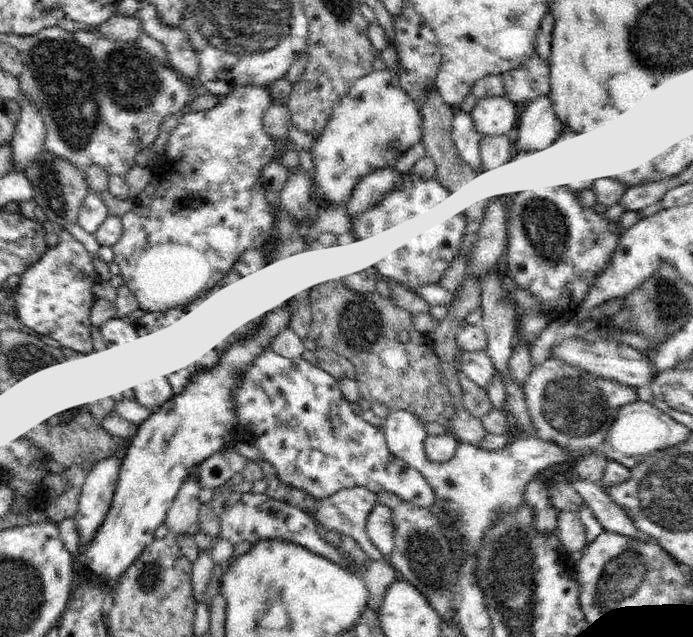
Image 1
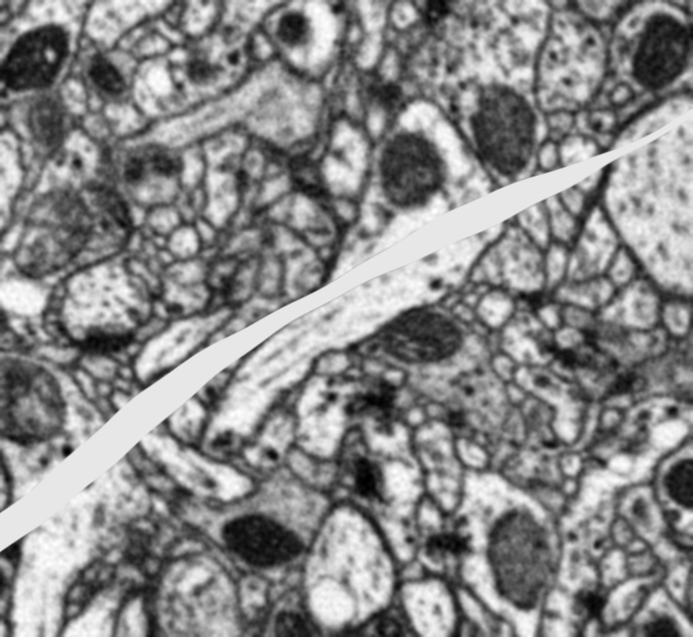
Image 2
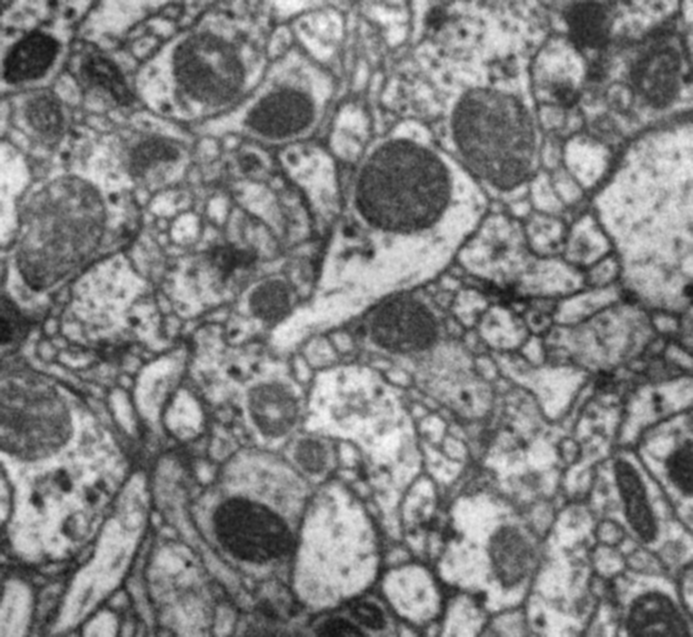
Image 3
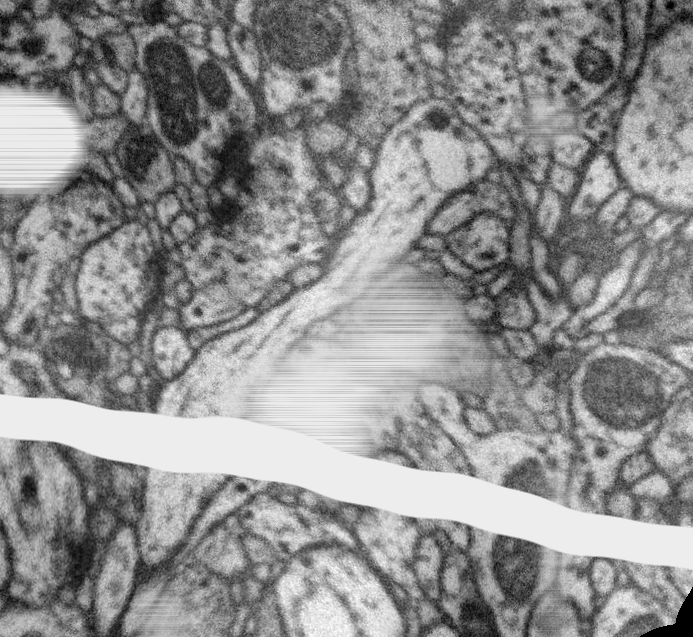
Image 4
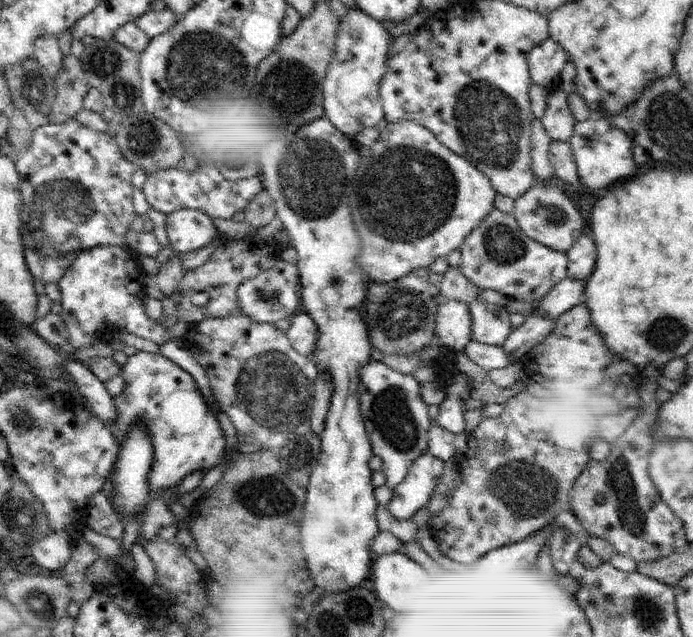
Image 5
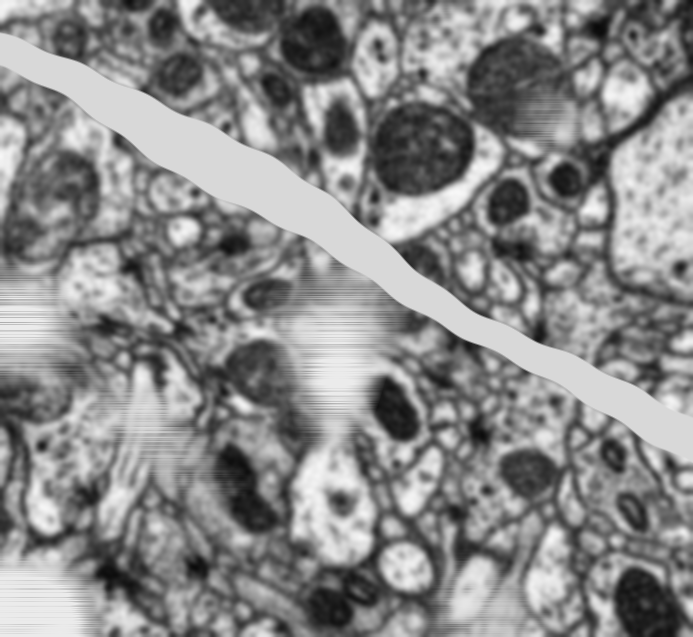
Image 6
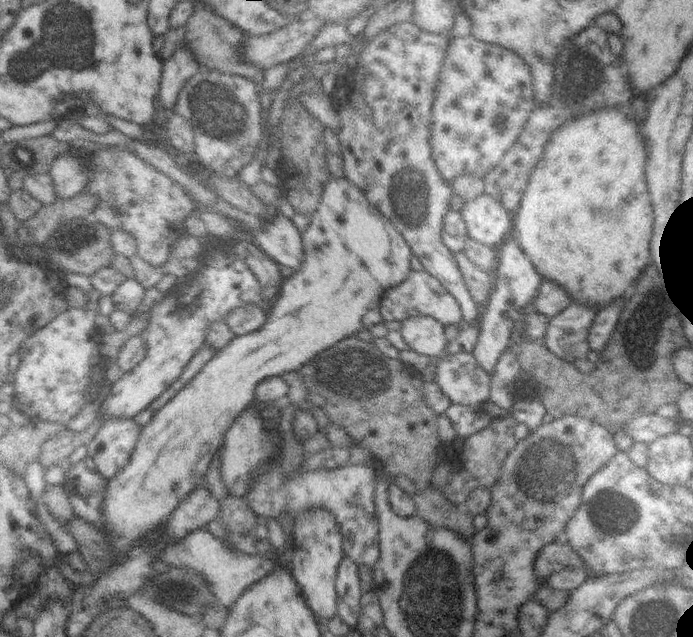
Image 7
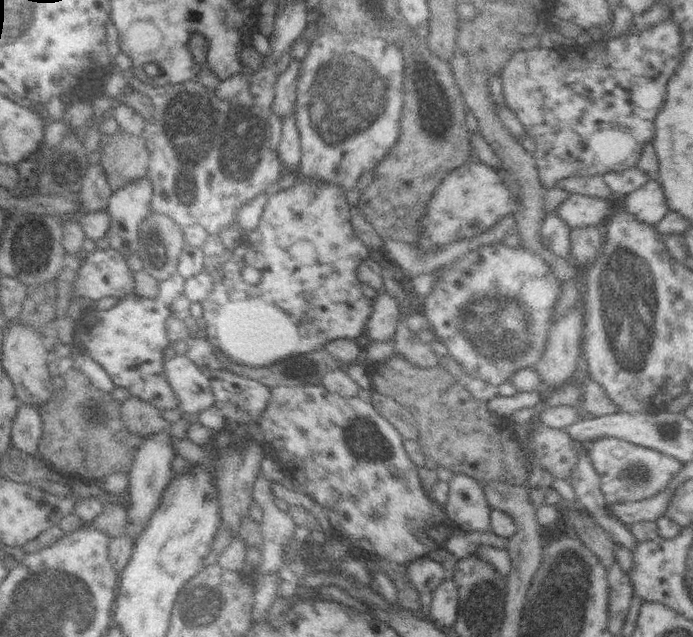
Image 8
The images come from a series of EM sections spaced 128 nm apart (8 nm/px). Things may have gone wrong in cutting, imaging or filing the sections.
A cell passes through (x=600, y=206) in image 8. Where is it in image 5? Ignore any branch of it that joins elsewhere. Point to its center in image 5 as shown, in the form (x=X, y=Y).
(x=604, y=155)

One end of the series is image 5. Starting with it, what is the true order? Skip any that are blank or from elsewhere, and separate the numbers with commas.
5, 6, 3, 2, 7, 4, 1, 8

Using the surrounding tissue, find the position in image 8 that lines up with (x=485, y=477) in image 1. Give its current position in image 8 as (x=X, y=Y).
(x=544, y=542)

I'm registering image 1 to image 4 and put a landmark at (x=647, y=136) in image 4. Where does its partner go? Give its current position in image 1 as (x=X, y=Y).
(x=579, y=90)

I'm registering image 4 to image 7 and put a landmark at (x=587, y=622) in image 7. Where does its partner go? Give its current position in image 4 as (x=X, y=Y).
(x=647, y=578)

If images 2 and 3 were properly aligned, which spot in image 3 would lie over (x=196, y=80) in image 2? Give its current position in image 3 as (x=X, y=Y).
(x=202, y=81)

